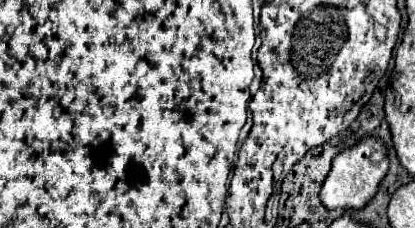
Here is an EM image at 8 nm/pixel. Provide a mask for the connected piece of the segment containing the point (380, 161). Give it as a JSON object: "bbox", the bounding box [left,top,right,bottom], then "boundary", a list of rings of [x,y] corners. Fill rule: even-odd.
{"bbox":[322,136,388,210],"boundary":[[[366,136],[362,142],[352,146],[350,150],[344,150],[338,154],[332,162],[330,174],[326,176],[322,184],[322,204],[328,210],[360,210],[364,208],[374,194],[378,192],[378,184],[388,172],[388,150],[382,144],[382,140]]]}

